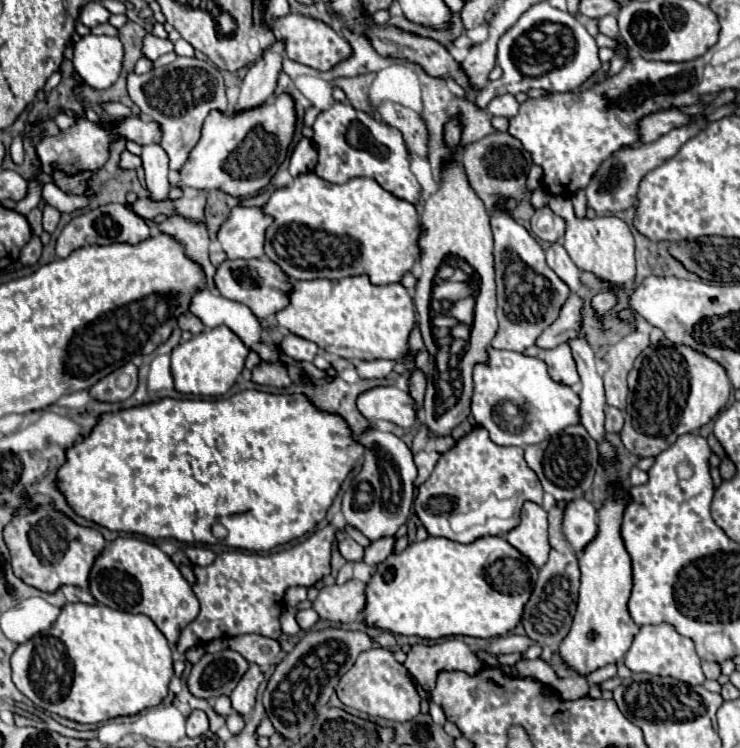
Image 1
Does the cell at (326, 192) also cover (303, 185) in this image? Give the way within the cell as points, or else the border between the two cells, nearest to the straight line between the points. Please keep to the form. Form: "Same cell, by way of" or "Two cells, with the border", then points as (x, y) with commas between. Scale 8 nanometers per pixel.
Same cell, by way of (315, 191)

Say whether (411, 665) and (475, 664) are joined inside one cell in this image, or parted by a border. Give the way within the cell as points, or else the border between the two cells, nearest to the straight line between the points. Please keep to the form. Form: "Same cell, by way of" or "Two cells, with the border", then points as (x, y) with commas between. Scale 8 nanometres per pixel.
Same cell, by way of (448, 651)

